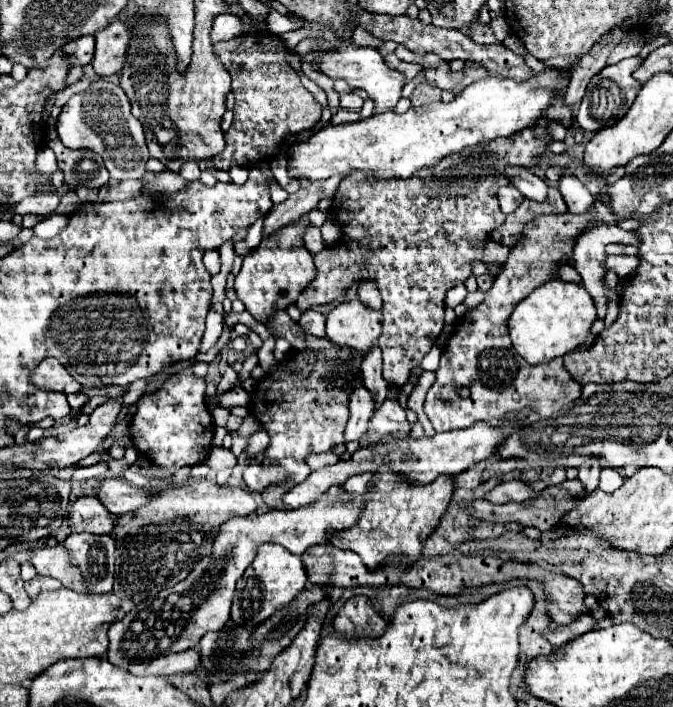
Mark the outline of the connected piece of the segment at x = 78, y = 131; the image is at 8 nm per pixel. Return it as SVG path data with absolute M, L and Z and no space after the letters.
M97 79L87 91L73 95L57 119L57 133L63 145L71 149L93 149L105 161L109 173L123 169L125 173L111 173L115 179L139 179L145 171L149 151L145 145L145 133L141 123L131 115L129 99L117 83Z

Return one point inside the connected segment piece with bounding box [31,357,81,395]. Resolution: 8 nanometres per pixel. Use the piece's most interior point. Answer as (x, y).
(50, 374)

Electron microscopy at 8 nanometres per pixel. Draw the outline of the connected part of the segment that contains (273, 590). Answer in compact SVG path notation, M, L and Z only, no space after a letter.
M263 543L257 547L257 555L253 563L245 569L241 579L237 581L237 593L235 603L231 607L231 621L233 623L247 623L259 625L265 619L269 619L279 607L291 603L299 591L303 591L307 585L307 571L303 567L303 561L299 555L291 555L285 547Z

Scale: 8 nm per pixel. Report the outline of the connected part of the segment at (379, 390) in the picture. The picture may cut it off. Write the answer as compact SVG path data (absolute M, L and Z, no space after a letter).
M375 343L369 353L363 357L363 363L361 363L361 373L363 373L363 385L373 393L375 401L383 401L385 399L385 393L387 393L387 387L389 383L383 379L381 375L381 349L379 345Z

